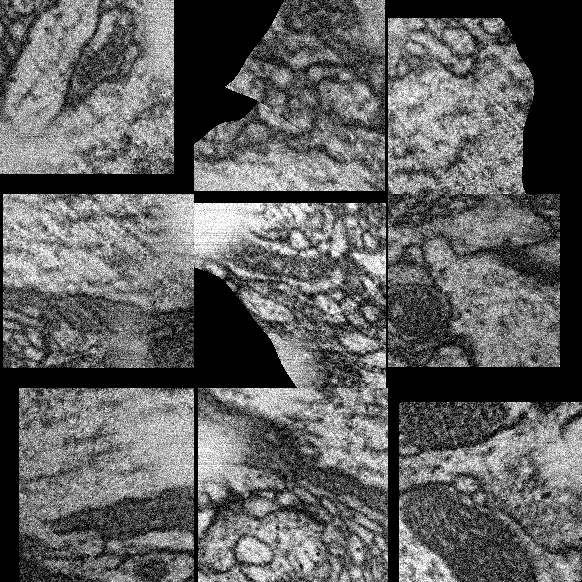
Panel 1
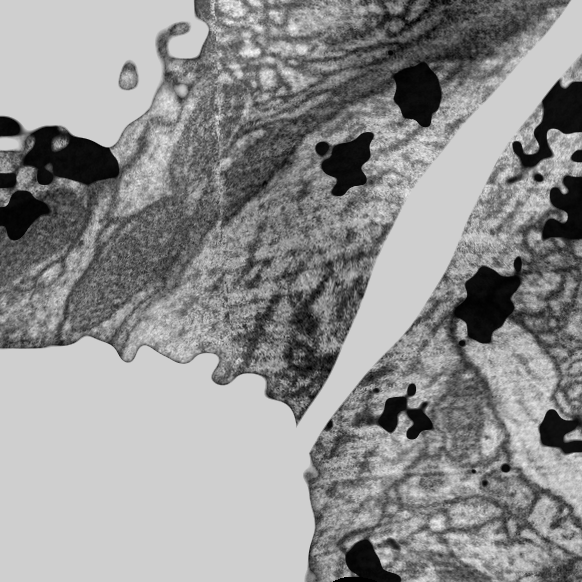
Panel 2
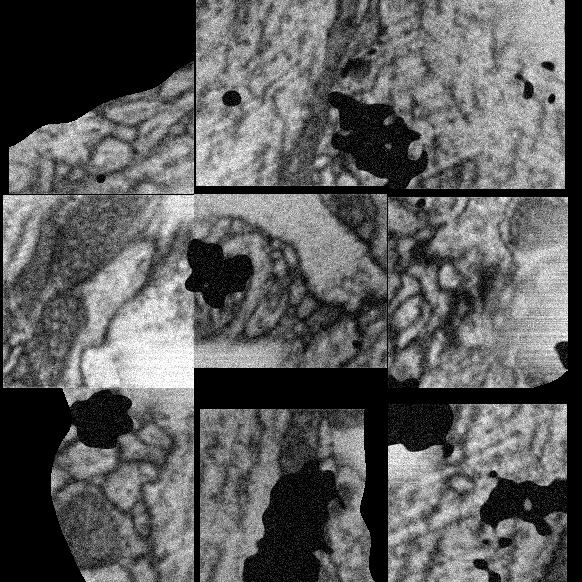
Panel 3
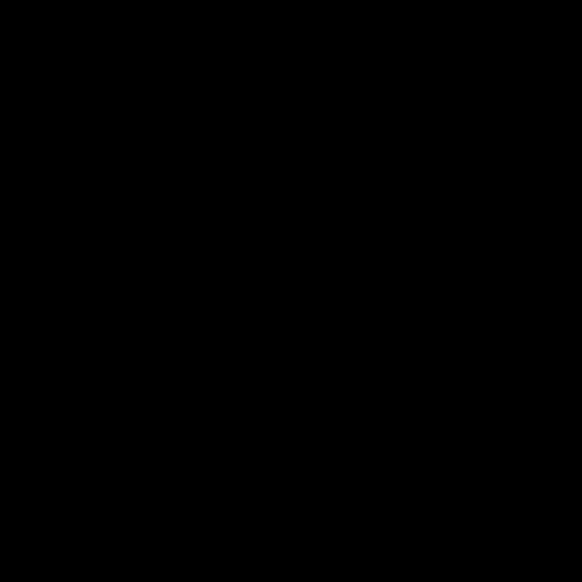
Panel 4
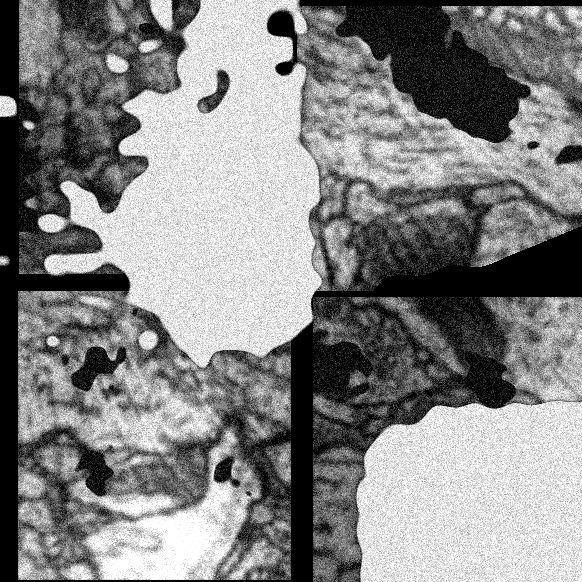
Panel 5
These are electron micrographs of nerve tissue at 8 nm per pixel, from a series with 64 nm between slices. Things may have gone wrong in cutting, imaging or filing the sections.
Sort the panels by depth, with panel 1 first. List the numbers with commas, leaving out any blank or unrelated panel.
1, 2, 3, 5

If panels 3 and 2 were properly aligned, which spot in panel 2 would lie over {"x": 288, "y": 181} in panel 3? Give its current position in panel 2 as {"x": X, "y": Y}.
{"x": 459, "y": 21}

